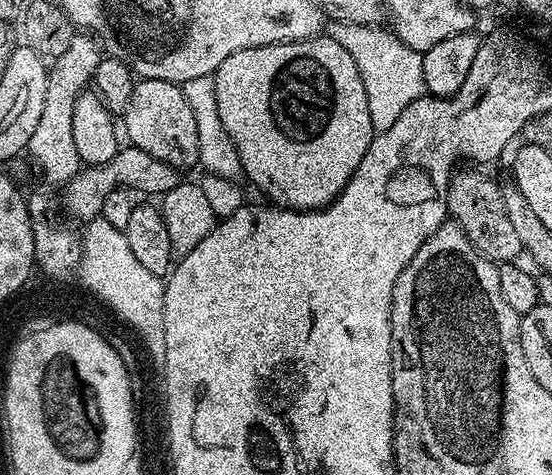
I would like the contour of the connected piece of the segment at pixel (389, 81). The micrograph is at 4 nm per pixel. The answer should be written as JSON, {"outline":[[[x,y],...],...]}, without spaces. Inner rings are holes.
{"outline":[[[329,20],[324,27],[325,36],[344,45],[360,71],[361,81],[368,98],[368,109],[377,132],[394,124],[400,113],[414,100],[425,94],[423,57],[421,52],[400,42],[397,35],[383,26],[352,25]]]}

